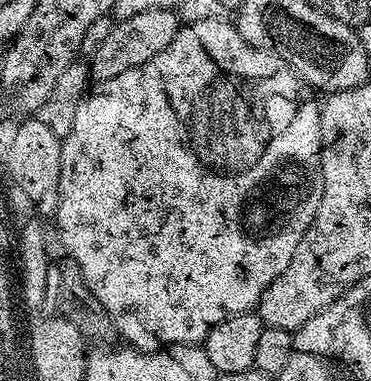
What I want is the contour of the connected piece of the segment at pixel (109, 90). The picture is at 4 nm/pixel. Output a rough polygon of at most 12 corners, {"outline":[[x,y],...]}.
{"outline":[[221,18],[95,82],[53,221],[132,347],[258,307],[320,103]]}

